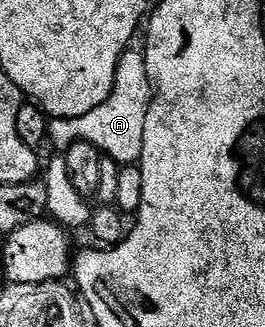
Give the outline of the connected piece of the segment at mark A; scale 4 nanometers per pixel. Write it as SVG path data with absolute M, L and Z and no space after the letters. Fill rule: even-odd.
M127 49L116 65L116 77L112 91L92 113L84 113L84 117L75 119L54 119L50 124L49 142L55 143L59 149L65 149L71 143L88 141L96 145L103 156L113 159L119 165L137 164L142 158L144 149L144 133L146 124L152 119L152 88L148 77L146 56L141 50Z

